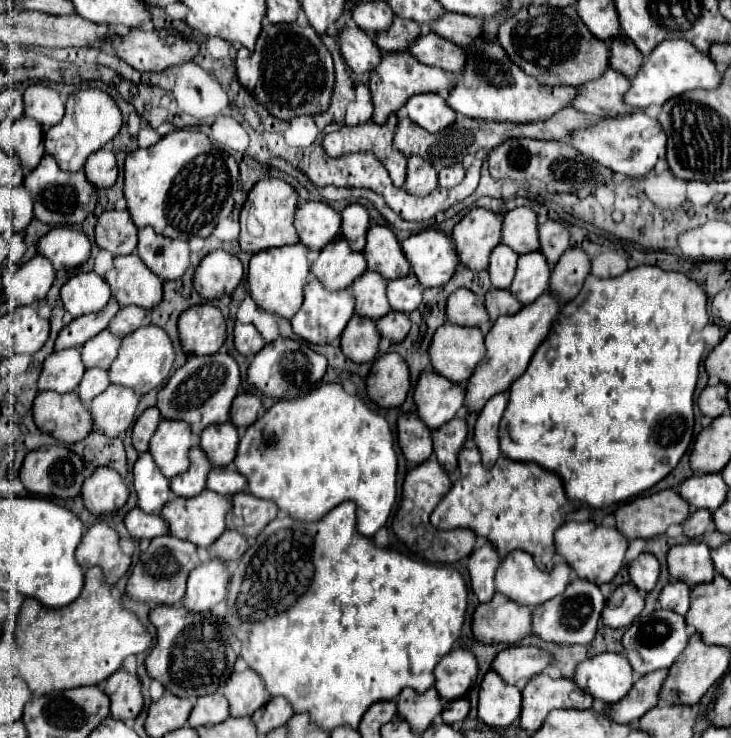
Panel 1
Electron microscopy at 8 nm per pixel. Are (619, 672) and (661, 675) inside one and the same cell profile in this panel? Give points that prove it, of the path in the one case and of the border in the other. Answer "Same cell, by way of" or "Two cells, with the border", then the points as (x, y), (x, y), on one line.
Two cells, with the border (601, 705), (617, 704), (619, 701), (625, 700), (625, 697), (629, 696), (629, 691), (633, 688), (637, 677)

